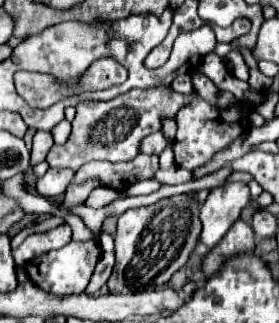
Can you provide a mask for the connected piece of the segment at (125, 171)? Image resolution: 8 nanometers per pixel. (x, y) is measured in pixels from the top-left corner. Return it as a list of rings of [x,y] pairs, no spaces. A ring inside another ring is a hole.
[[[138,154],[134,160],[122,162],[122,164],[110,164],[110,162],[84,164],[76,172],[72,184],[84,184],[90,178],[98,178],[102,188],[112,188],[120,192],[120,190],[128,190],[136,182],[152,180],[158,170],[160,170],[158,156]]]

